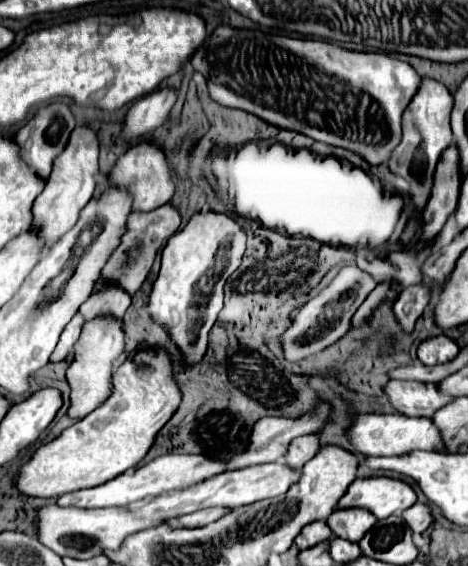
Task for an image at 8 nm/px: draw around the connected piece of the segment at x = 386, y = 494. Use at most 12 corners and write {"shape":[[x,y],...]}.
{"shape":[[359,477],[339,509],[363,507],[377,519],[417,501],[393,477]]}

